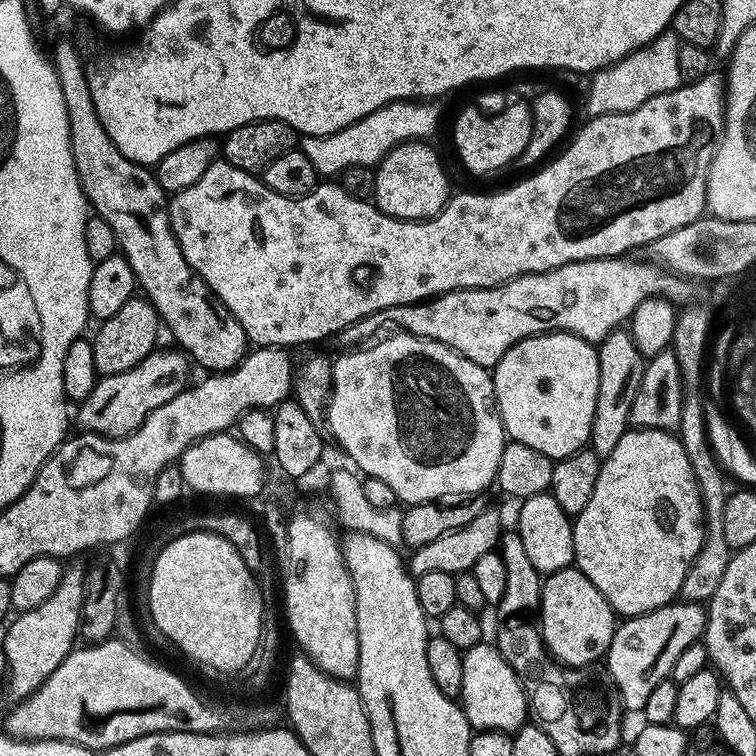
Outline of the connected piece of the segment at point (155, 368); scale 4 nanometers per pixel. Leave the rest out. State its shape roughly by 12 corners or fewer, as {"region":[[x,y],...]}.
{"region":[[154,350],[79,401],[84,432],[128,436],[184,391],[183,351]]}

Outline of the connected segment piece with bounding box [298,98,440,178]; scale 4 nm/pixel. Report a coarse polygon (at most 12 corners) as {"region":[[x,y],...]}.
{"region":[[435,99],[395,100],[298,148],[321,177],[380,163],[440,124]]}

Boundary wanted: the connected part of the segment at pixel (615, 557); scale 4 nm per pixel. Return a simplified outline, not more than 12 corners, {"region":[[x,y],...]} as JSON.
{"region":[[629,427],[574,517],[627,618],[680,596],[706,513],[679,435]]}

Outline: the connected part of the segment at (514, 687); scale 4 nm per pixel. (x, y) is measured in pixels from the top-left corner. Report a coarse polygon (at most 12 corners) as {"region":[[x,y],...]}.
{"region":[[491,643],[464,652],[459,699],[473,729],[512,734],[524,688]]}

